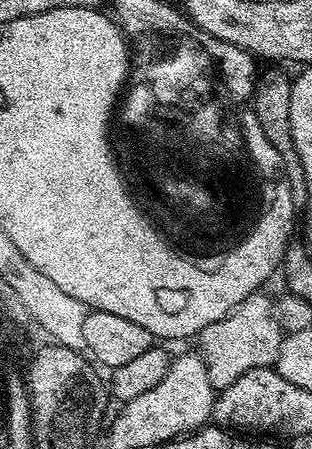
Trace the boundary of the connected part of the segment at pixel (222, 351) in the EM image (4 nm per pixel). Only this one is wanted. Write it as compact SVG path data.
M257 293L246 297L232 310L231 315L206 325L198 336L198 354L204 359L206 373L210 375L210 385L214 389L223 389L232 384L244 373L259 367L271 368L278 357L282 338L282 328L276 318L273 296Z

